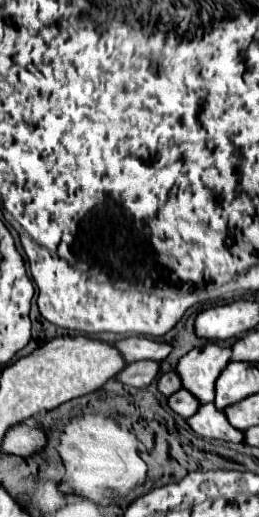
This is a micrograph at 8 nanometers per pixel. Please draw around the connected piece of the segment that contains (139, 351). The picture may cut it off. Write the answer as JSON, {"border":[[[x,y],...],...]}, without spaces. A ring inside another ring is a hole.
{"border":[[[127,337],[123,341],[117,341],[115,345],[123,353],[125,361],[129,361],[129,363],[139,361],[139,359],[163,361],[171,353],[171,343],[157,341],[151,337]]]}

